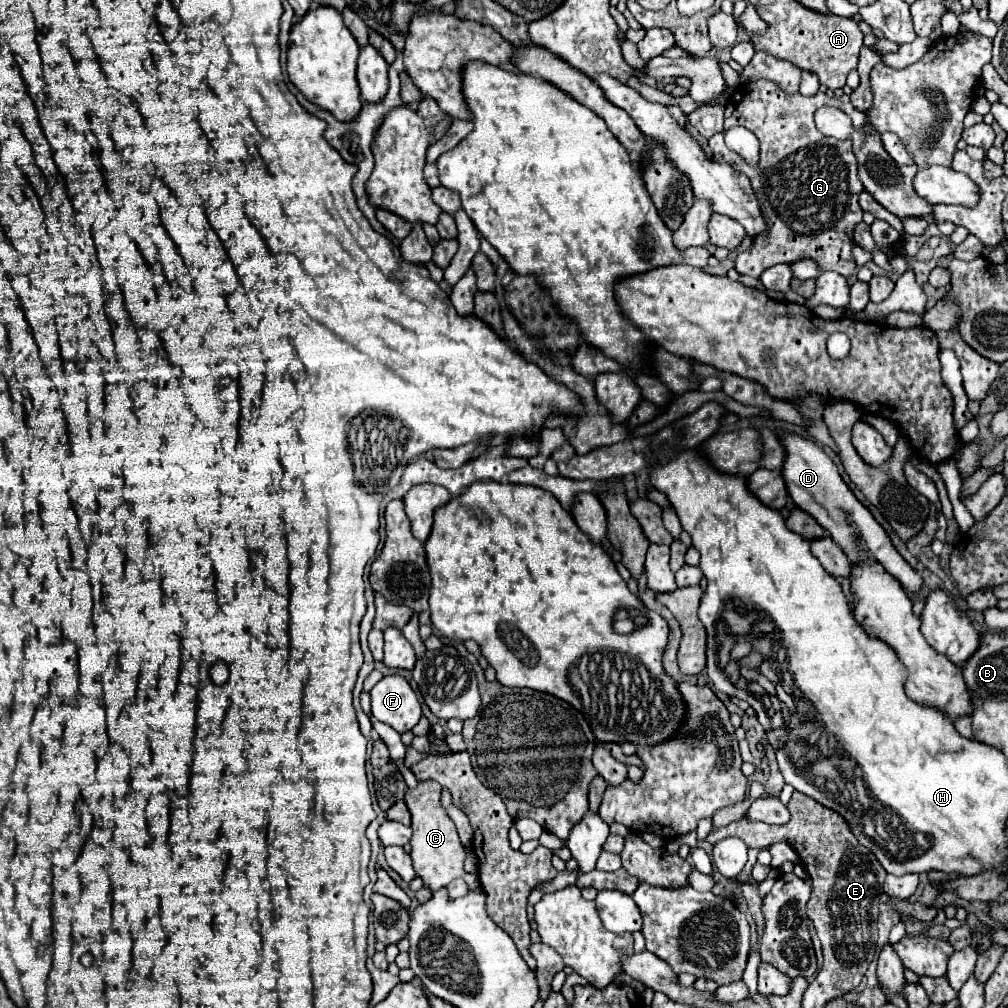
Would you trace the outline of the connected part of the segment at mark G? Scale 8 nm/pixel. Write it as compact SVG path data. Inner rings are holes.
M756 80L756 82L740 84L736 88L736 92L728 98L724 130L720 134L714 134L708 140L712 160L724 160L726 164L736 168L738 172L744 172L750 178L750 184L760 202L764 222L768 226L766 232L762 232L760 236L756 236L756 240L752 240L748 250L738 254L736 270L740 274L760 278L760 274L770 266L776 266L780 262L792 264L802 258L812 258L820 264L822 270L834 270L846 278L856 272L856 264L854 264L854 256L852 256L852 234L854 234L854 226L862 220L862 208L858 204L858 196L864 190L864 186L856 176L856 158L852 154L852 142L824 136L814 126L814 112L822 106L832 106L832 104L834 104L834 108L840 108L842 112L846 112L852 118L854 128L862 128L866 116L860 110L852 108L848 94L846 96L810 96L810 98L786 96L768 80ZM734 126L748 128L760 140L760 168L758 170L750 168L742 156L738 156L736 152L726 148L724 132ZM800 126L806 128L804 134L800 132Z

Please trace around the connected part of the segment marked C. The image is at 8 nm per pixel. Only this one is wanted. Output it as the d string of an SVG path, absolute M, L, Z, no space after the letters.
M422 780L414 790L406 792L406 806L412 814L414 830L414 836L410 840L412 846L410 856L414 862L414 870L424 880L424 884L430 886L430 890L440 890L442 886L448 886L454 878L464 878L468 888L474 890L480 886L478 876L470 876L468 872L464 872L464 858L468 854L468 848L460 844L456 826L440 804L440 790L442 786L436 784L434 780Z

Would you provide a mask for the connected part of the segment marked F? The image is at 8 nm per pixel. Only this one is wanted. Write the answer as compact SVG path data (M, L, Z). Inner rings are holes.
M400 674L384 676L372 690L370 690L370 702L372 702L372 716L400 734L406 730L412 730L420 716L420 702Z

